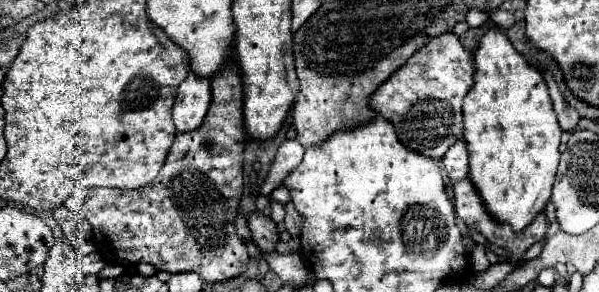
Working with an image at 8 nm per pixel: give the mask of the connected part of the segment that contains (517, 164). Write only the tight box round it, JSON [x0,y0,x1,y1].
[462,30,562,232]

